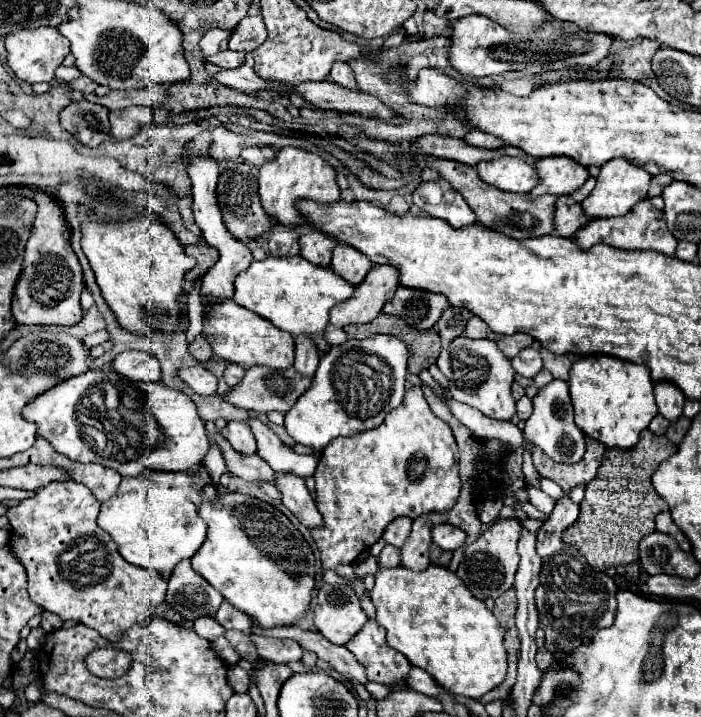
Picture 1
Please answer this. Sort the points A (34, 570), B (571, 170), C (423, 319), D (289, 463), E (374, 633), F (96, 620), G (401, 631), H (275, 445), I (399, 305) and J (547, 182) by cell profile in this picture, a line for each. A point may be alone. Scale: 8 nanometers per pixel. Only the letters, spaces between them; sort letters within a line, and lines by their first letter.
A F
B J
C I
D H
E
G

